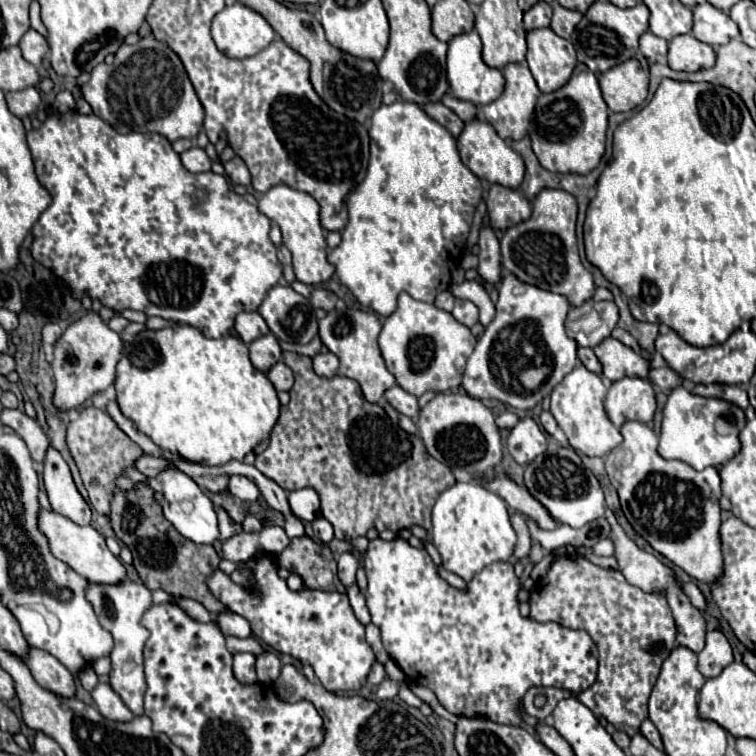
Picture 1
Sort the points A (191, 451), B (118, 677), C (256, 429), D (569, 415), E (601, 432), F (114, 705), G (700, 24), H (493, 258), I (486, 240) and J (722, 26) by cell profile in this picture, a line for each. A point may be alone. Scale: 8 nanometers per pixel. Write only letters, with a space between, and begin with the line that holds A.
A C
B
D E
F
G J
H I

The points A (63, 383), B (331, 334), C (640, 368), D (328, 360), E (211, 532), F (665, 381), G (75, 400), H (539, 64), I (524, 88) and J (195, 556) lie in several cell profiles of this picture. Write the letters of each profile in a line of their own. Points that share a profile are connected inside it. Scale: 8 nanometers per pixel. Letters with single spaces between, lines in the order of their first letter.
A G
B
C
D
E
F
H
I
J

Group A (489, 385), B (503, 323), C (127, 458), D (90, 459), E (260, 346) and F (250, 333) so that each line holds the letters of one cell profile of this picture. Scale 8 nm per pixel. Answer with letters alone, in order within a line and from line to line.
A B
C D
E
F

